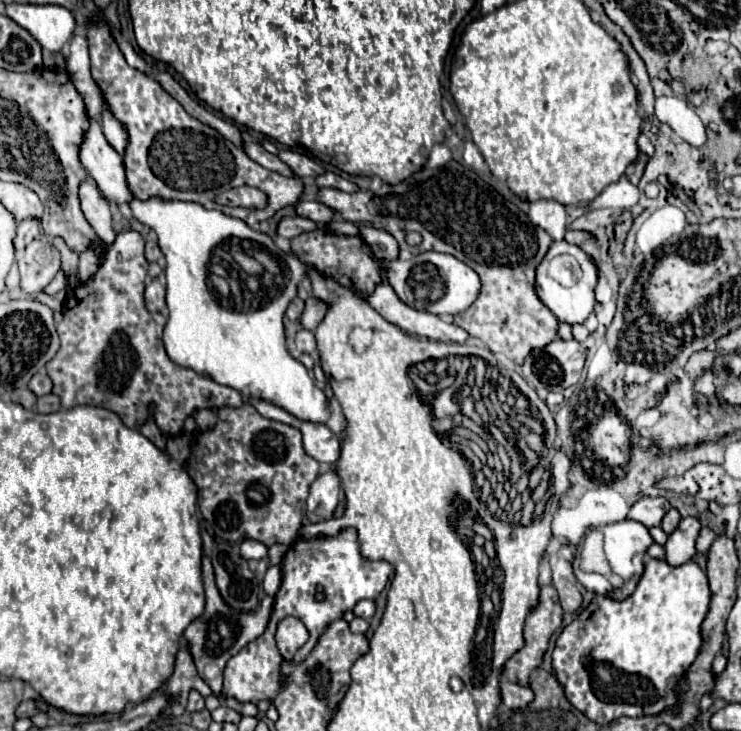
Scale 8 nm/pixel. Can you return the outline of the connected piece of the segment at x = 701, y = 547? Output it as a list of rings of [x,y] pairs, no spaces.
[[[703,528],[701,534],[699,534],[699,538],[697,538],[697,550],[703,552],[703,554],[707,554],[709,548],[711,548],[711,544],[713,544],[713,540],[715,540],[715,532],[709,530],[709,528]]]

